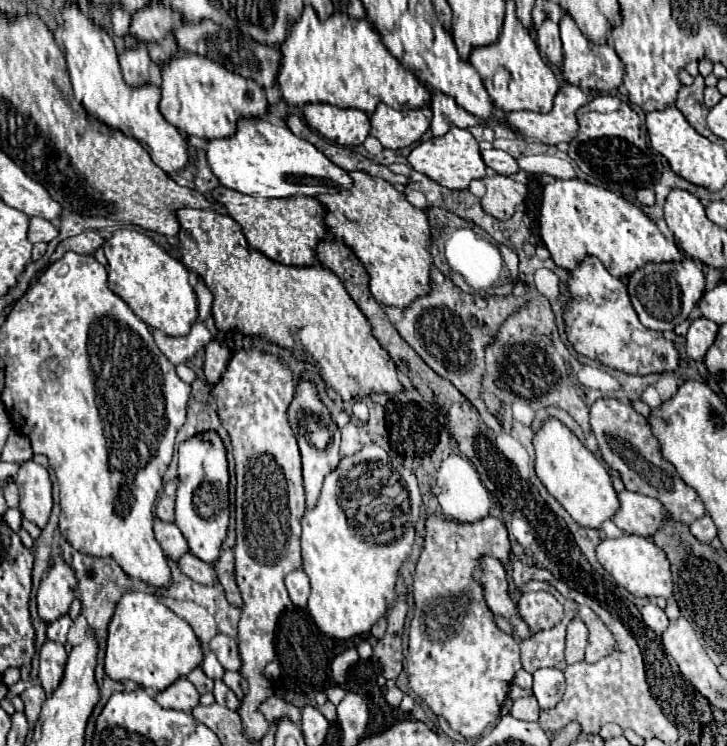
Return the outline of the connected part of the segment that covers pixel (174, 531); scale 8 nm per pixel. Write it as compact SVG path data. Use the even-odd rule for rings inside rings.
M160 519L154 521L154 537L160 543L160 547L164 549L166 557L170 557L172 561L178 561L186 551L186 539L182 537L180 529L174 523L164 523Z

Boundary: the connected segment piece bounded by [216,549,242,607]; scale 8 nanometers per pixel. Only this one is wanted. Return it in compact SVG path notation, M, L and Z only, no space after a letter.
M232 549L222 551L218 563L216 563L216 573L218 573L218 583L224 587L226 599L230 605L234 607L242 607L242 599L240 599L240 591L234 579L234 555Z

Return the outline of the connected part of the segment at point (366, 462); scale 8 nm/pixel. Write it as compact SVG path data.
M366 445L356 455L344 457L338 463L338 467L324 479L324 487L322 487L322 493L320 493L320 499L318 499L316 507L314 509L306 509L306 513L302 517L302 537L300 537L300 541L302 541L302 567L304 567L304 573L308 575L310 587L312 587L312 593L308 597L308 613L312 615L314 623L318 625L318 629L322 633L326 633L328 637L336 637L336 639L350 639L350 637L358 637L358 635L368 635L370 627L380 617L384 617L388 605L396 597L394 589L396 589L398 569L400 569L402 561L412 553L414 525L416 525L418 515L420 515L420 505L422 505L422 495L420 495L420 487L418 487L416 475L410 469L394 463L394 459L390 459L390 455L386 455L386 451L382 447L378 447L378 445Z

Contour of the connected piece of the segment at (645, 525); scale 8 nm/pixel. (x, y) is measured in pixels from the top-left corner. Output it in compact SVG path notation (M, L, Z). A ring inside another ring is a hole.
M624 489L618 493L618 499L620 499L620 509L614 513L612 521L624 533L652 537L666 519L666 511L662 503L654 497Z

